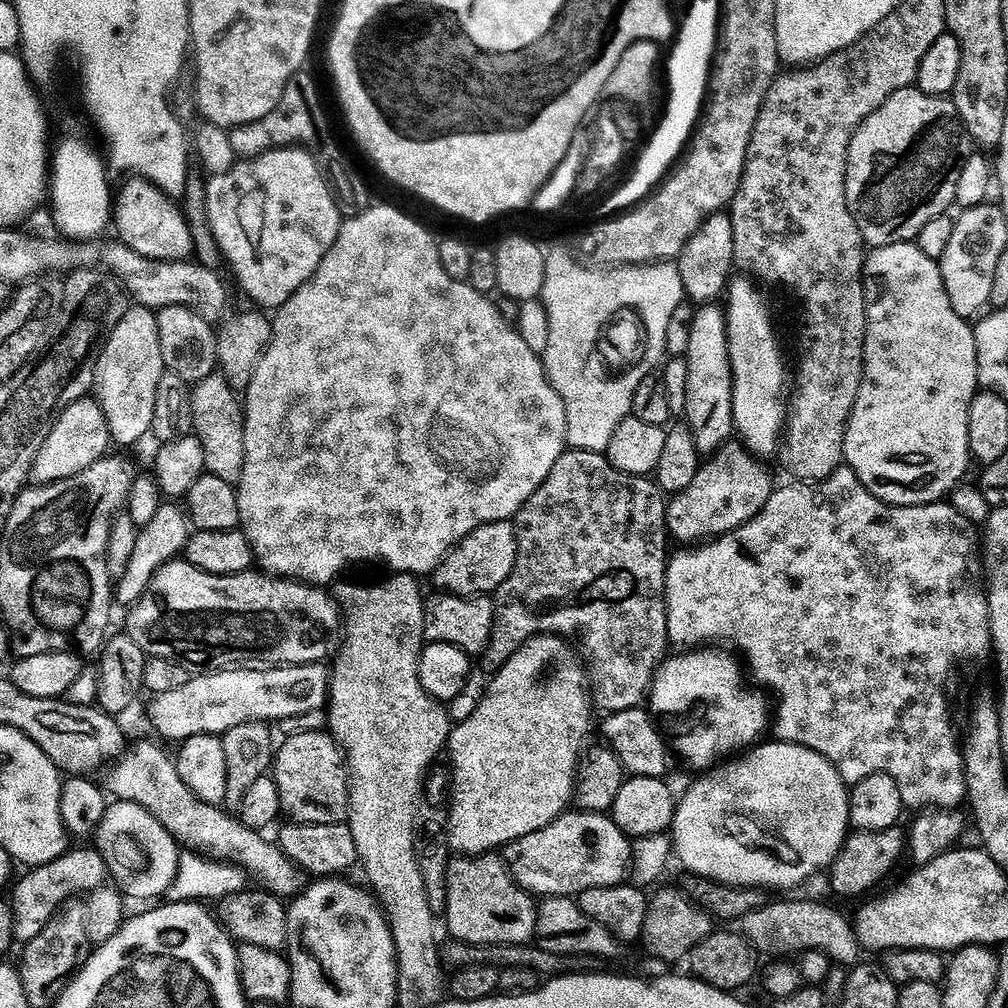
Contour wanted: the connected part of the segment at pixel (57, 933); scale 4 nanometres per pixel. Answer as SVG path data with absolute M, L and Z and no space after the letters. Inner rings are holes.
M104 874L100 886L95 886L86 895L76 896L63 903L56 916L48 920L42 932L24 946L27 966L42 968L42 980L46 984L54 984L68 974L70 976L80 962L74 955L84 946L99 946L108 940L119 927L124 905L125 897L110 874Z

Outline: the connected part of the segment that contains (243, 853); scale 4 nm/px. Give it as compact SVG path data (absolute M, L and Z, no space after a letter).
M148 740L134 745L133 748L131 745L115 761L111 772L112 777L108 784L112 787L112 796L117 800L136 802L152 812L185 849L213 861L227 862L232 866L237 864L238 867L245 868L256 879L253 881L265 890L280 888L287 882L289 865L272 849L267 839L260 837L259 840L249 825L237 817L236 821L234 817L227 816L222 809L215 808L214 803L197 797L179 777L175 759L171 755L168 757L158 745L151 744Z

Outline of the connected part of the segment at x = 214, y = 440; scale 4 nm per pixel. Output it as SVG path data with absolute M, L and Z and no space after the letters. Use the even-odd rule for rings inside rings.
M221 374L207 376L192 392L192 428L202 446L204 467L211 475L229 482L240 479L244 468L244 408L241 397Z

